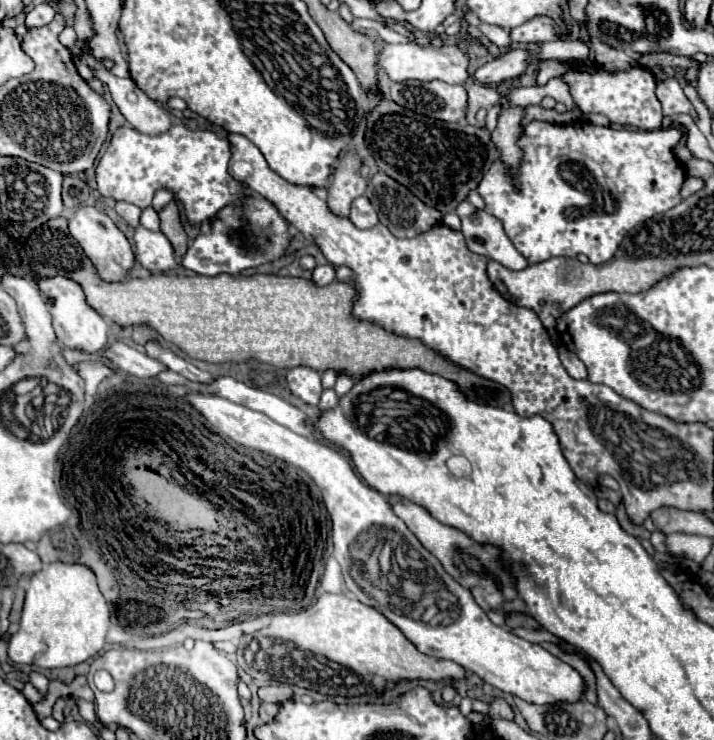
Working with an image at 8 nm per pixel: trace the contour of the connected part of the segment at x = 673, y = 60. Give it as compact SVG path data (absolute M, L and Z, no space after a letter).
M644 53L636 63L640 63L642 67L682 67L682 69L688 69L692 67L696 61L692 59L686 59L686 57L678 57L678 55L670 55L670 53Z

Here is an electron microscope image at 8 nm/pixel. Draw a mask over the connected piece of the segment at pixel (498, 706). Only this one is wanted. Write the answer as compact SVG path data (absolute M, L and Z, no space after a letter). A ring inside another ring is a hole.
M494 699L490 703L490 717L492 719L506 719L506 721L512 721L514 719L514 709L508 705L506 699Z

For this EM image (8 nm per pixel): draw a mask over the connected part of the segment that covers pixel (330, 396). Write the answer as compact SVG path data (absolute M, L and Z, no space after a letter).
M326 389L320 397L320 403L318 403L318 409L322 411L328 411L328 409L334 409L338 405L338 397L334 393L334 389Z

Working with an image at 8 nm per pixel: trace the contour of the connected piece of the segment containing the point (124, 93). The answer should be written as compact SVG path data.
M84 60L75 65L85 81L98 77L102 83L108 85L114 103L118 105L118 109L122 111L126 121L136 131L146 133L146 135L160 135L170 129L170 125L172 125L170 111L166 107L162 107L160 103L152 101L150 97L146 97L146 93L142 89L138 89L138 85L130 77L120 79L102 67L89 68Z

